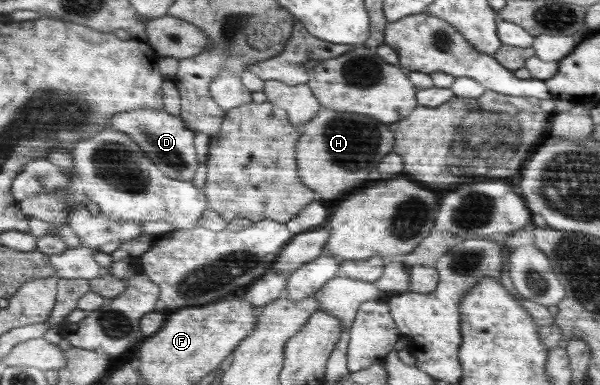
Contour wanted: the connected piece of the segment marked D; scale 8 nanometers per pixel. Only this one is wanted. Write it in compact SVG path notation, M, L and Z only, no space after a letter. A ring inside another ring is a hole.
M140 107L114 113L110 121L108 127L125 132L136 144L139 144L145 155L153 160L165 175L171 179L192 181L199 162L194 144L196 132L186 126L182 117L173 116L165 112L163 108Z

